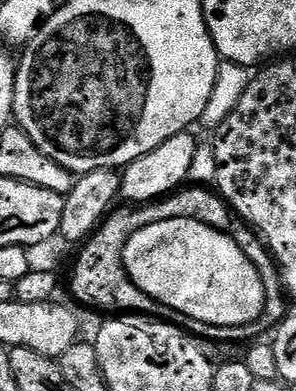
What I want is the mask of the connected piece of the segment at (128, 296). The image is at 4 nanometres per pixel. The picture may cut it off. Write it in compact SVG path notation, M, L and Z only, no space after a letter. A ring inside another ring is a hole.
M187 186L187 200L178 190L161 196L158 200L146 200L143 204L131 204L116 207L107 213L102 224L87 237L85 243L78 249L74 257L75 269L71 272L71 292L87 308L100 308L103 314L138 314L164 324L172 324L192 338L203 340L247 340L254 341L262 337L263 323L255 320L252 324L226 328L225 326L209 326L209 322L197 322L180 312L173 312L169 306L151 301L149 294L142 292L129 278L123 265L123 251L129 238L137 230L145 226L153 226L158 220L172 220L183 218L183 208L191 212L191 220L203 217L203 224L210 224L220 232L229 230L230 218L233 215L226 201L220 200L214 191L207 186ZM79 256L79 257L78 257ZM200 336L200 337L199 337ZM203 339L203 340L202 340Z

